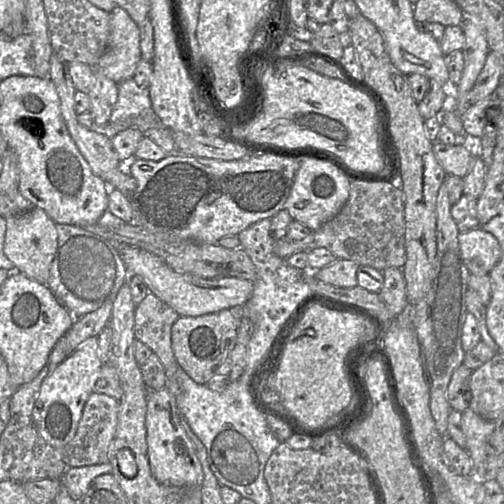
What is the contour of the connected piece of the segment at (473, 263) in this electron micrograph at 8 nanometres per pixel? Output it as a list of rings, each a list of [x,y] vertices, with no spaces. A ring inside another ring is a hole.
[[[479,226],[459,233],[459,245],[463,262],[470,274],[487,276],[502,256],[497,239]]]

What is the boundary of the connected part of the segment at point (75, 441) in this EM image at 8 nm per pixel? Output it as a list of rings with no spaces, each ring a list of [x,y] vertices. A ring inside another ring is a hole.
[[[91,393],[86,401],[74,438],[61,450],[62,460],[69,467],[108,463],[108,449],[117,425],[120,402],[102,393]]]

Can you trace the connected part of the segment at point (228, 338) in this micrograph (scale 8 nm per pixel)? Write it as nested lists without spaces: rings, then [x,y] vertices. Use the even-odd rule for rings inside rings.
[[[224,309],[196,317],[180,316],[172,325],[171,345],[175,359],[196,383],[206,385],[217,375],[229,375],[240,320],[229,309]]]

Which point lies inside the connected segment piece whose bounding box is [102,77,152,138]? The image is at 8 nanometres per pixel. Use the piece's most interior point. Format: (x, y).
(133, 99)

